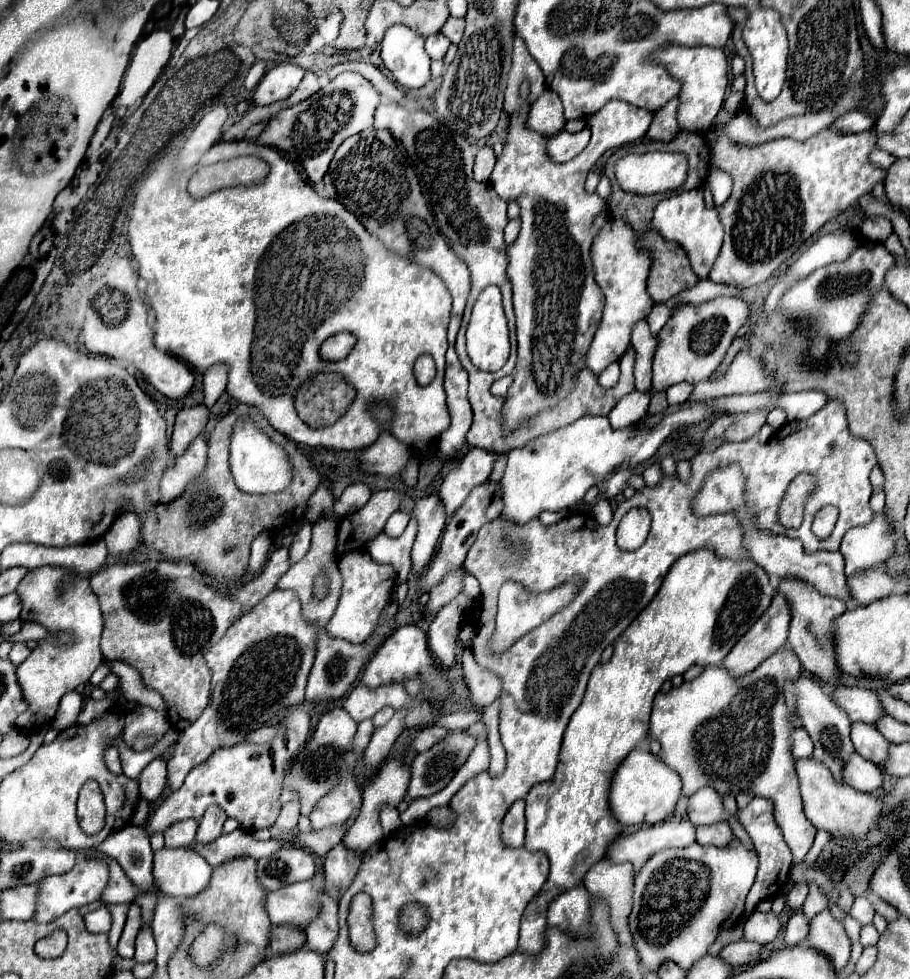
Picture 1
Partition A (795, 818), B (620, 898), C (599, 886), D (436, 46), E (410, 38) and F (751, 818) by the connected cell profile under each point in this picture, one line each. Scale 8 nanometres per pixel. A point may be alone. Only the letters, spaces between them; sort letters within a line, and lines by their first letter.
A
B C
D
E
F

